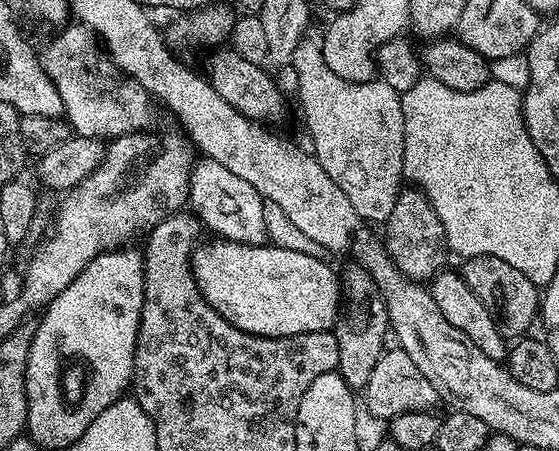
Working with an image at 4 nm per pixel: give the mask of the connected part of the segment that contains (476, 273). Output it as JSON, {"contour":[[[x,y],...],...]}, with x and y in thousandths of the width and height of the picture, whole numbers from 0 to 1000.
{"contour":[[[852,568],[835,572],[825,583],[826,616],[859,656],[859,674],[873,683],[880,710],[894,727],[900,749],[925,754],[943,738],[948,721],[957,721],[966,696],[966,643],[930,594],[916,594],[916,585],[894,576],[894,568]]]}

